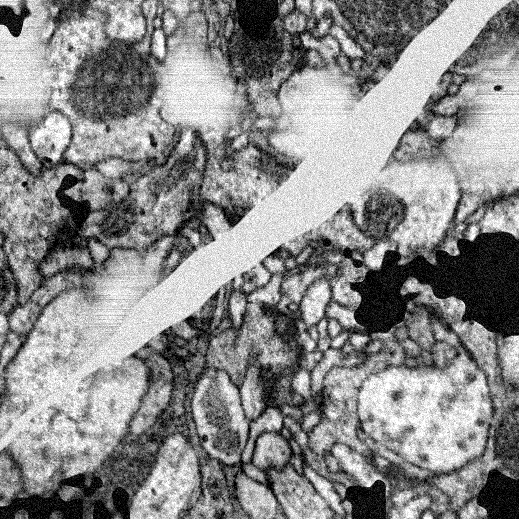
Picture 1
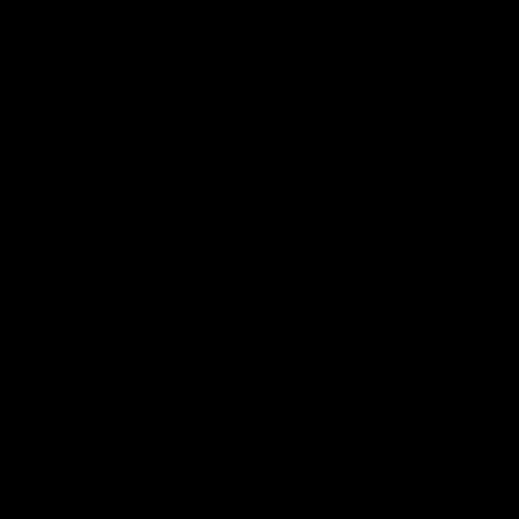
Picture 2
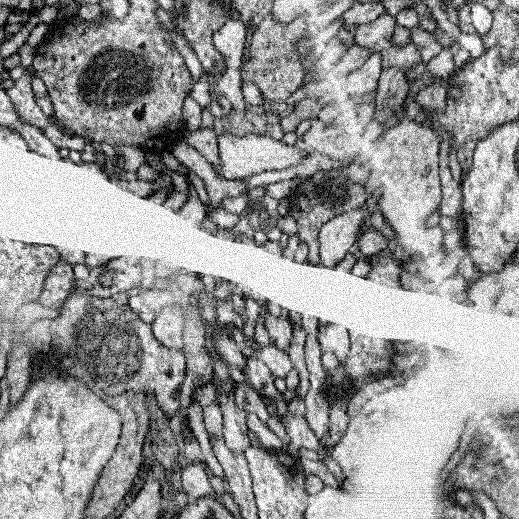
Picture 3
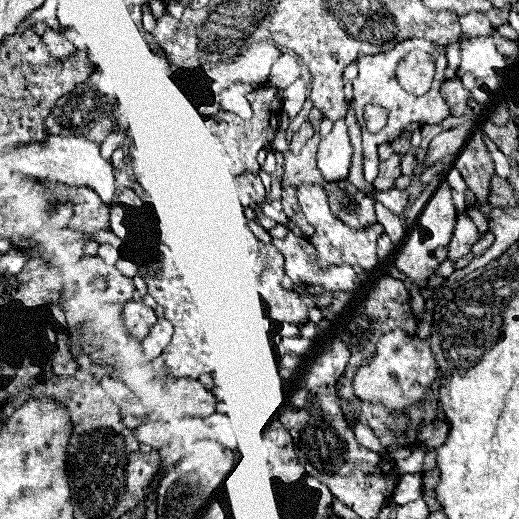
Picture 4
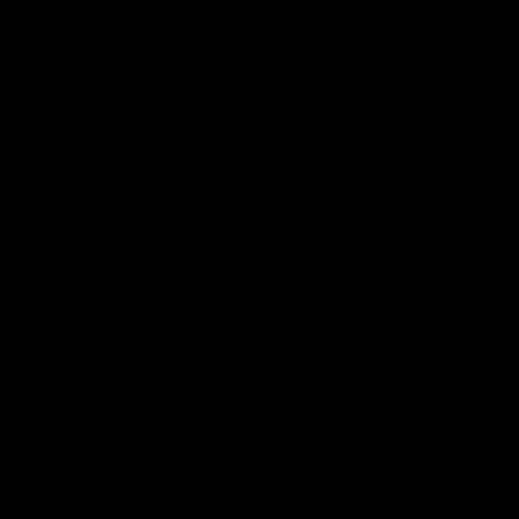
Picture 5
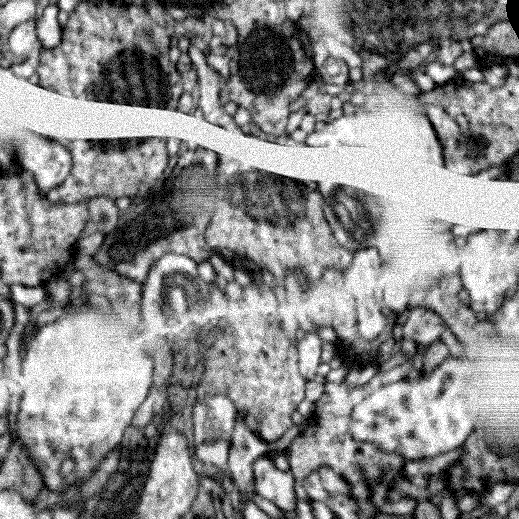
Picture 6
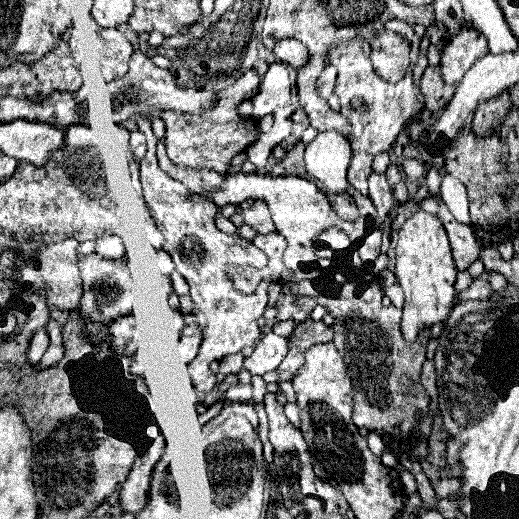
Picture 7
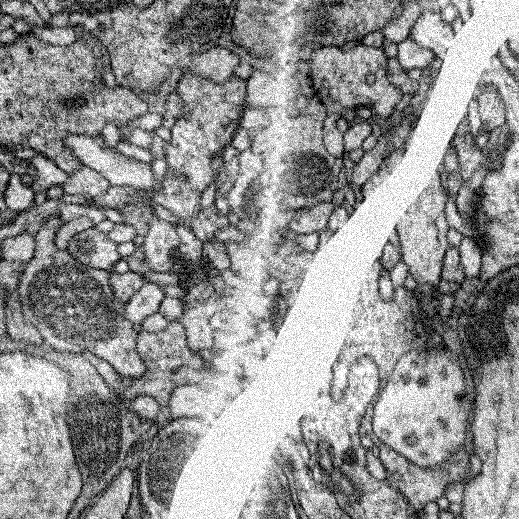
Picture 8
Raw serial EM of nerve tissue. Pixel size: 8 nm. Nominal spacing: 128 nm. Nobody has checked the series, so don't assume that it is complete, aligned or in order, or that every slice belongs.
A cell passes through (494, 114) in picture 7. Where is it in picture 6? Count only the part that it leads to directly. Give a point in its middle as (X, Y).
(504, 41)

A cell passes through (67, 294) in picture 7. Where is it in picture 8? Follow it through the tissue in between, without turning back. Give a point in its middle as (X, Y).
(80, 225)

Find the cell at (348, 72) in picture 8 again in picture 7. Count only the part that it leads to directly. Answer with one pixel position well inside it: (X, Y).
(386, 113)

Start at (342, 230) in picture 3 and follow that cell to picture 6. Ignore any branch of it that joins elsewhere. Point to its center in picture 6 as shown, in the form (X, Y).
(310, 350)

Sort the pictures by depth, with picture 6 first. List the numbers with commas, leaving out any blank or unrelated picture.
6, 1, 3, 8, 4, 7

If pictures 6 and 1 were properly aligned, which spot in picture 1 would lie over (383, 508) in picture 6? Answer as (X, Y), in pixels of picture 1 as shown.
(401, 506)

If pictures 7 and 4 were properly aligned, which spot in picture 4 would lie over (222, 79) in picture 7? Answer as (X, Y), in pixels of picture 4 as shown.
(226, 64)

